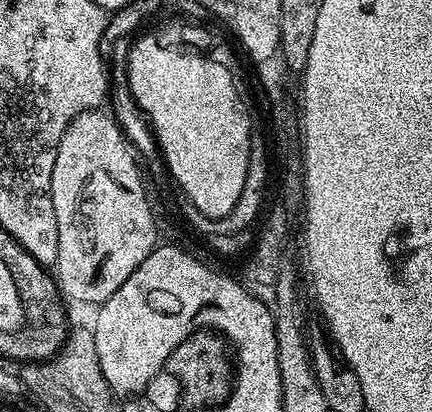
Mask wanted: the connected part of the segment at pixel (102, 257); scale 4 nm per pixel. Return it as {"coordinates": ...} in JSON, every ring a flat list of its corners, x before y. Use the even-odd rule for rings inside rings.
{"coordinates":[[105,111,80,113,67,127,67,131,57,148,55,171,51,171,51,199,55,207,55,223,59,235,59,255,55,266,55,278,62,294,66,296,69,294,73,300,82,301,85,305,100,307,107,299,111,299,111,295,115,295,115,291,119,291,119,287,123,287,123,283,127,283,127,279,133,274,135,267,139,267,139,263,143,263,143,259,147,259,147,255,157,248,152,243,153,225,152,221,150,221,149,211,146,208,145,193,147,192,147,185,139,183,139,177,143,174,143,169,137,166,137,161,133,156,135,156,135,150,125,138,125,133,117,126,112,116]]}

